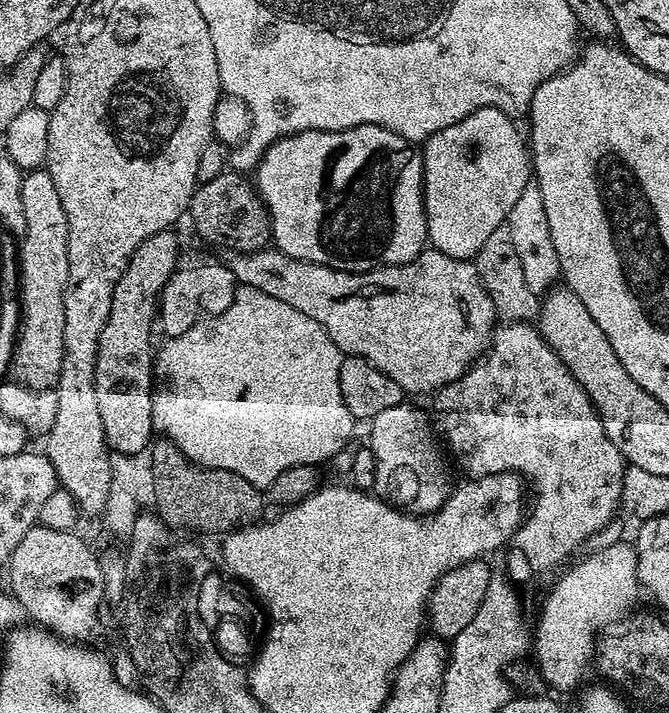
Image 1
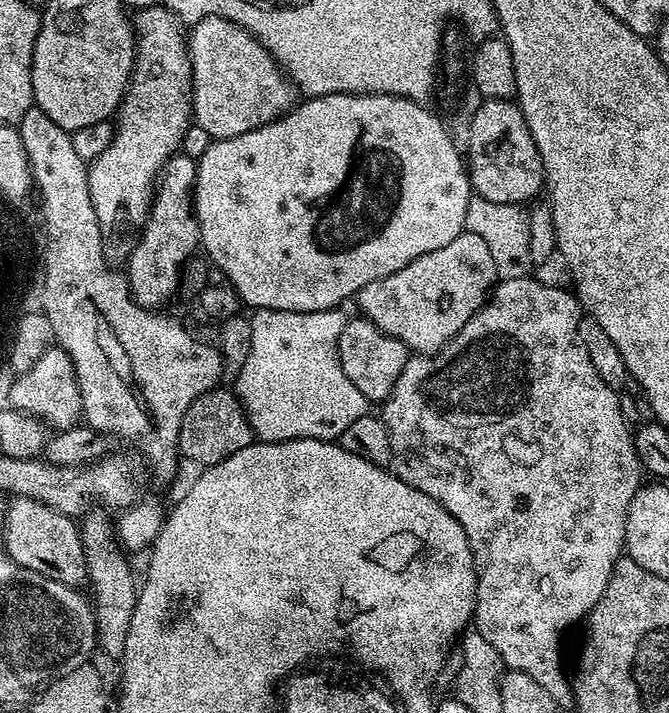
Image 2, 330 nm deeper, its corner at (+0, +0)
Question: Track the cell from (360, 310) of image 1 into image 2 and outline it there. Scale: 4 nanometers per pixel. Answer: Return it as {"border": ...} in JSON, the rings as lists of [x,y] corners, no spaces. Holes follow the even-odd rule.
{"border":[[[463,231],[458,238],[454,238],[454,242],[450,242],[450,246],[430,250],[422,254],[422,258],[414,258],[410,266],[402,266],[402,270],[362,286],[358,301],[364,311],[361,312],[363,319],[378,326],[378,330],[390,334],[390,338],[398,338],[398,342],[405,344],[413,353],[431,354],[448,345],[458,330],[462,330],[462,326],[474,318],[476,311],[484,307],[497,280],[494,259],[486,242],[474,233]]]}

